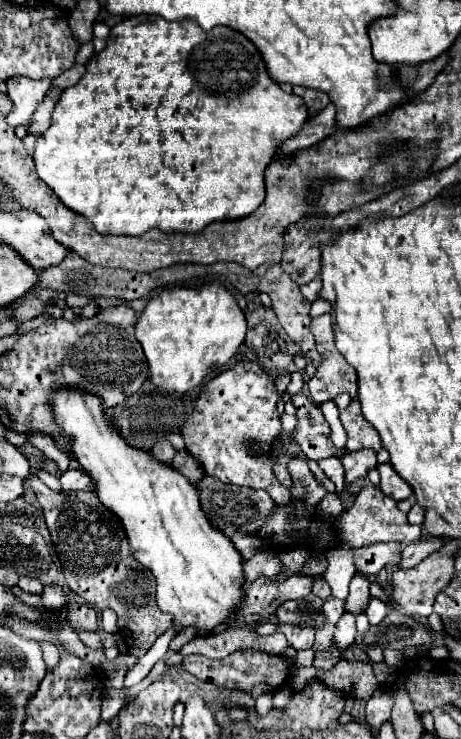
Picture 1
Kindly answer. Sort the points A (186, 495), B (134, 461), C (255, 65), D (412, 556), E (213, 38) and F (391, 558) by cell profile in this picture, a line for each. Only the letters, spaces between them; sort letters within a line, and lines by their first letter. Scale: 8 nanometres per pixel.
A B
C E
D
F

